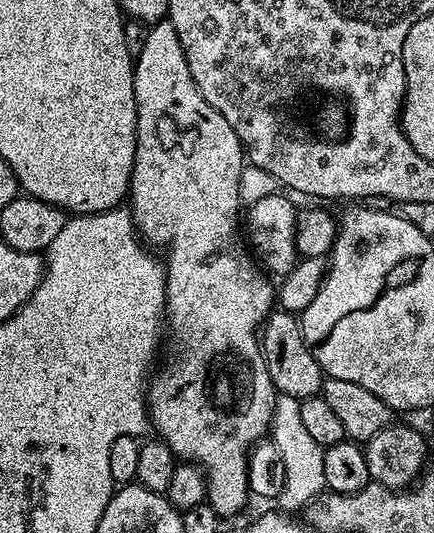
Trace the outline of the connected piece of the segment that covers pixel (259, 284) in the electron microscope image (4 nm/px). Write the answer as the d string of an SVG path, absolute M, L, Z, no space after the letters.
M169 18L161 19L160 22L153 24L147 30L144 37L144 45L140 49L140 53L134 59L134 96L136 97L136 109L138 110L138 129L134 136L134 168L130 174L130 189L128 192L128 207L134 217L134 229L138 232L143 244L149 245L151 248L159 249L163 247L164 250L170 251L164 255L164 266L166 268L166 314L164 316L165 326L168 328L168 335L170 331L170 364L163 369L159 375L151 374L148 379L148 386L146 388L146 410L148 412L148 423L151 428L156 430L157 438L161 439L163 443L168 445L168 449L179 460L195 463L196 466L206 475L206 502L209 503L212 510L218 516L226 517L226 515L234 515L242 506L245 505L246 499L250 495L250 486L248 485L248 461L250 460L250 448L263 438L269 432L270 422L274 416L274 401L276 392L272 385L272 377L268 377L268 369L266 362L262 356L262 345L260 342L260 328L266 321L267 315L270 314L272 308L276 303L276 287L275 284L268 278L267 272L256 262L253 254L248 250L247 244L244 242L243 232L240 230L240 215L238 219L238 207L240 208L240 181L242 180L242 168L244 166L244 152L242 143L238 139L238 134L232 129L232 125L228 125L228 121L224 121L224 117L220 117L220 113L216 113L216 109L212 109L212 105L208 105L208 101L204 101L204 97L200 93L200 89L196 85L196 81L192 81L192 73L188 69L188 61L184 57L184 49L180 49L180 37L176 33L176 29L172 26Z

